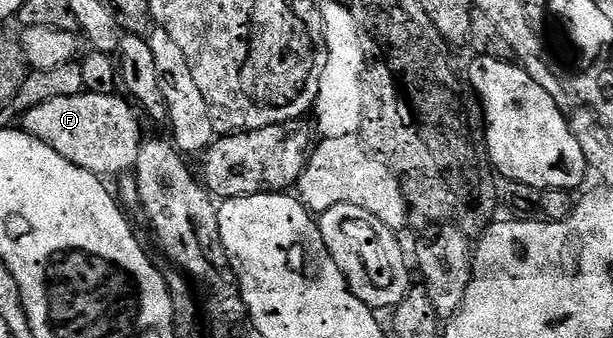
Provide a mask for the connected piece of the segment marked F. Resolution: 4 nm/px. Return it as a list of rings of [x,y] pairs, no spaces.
[[[85,92],[74,97],[46,100],[25,111],[21,115],[20,126],[76,167],[86,168],[92,174],[107,178],[112,174],[119,176],[129,173],[137,162],[144,135],[140,132],[133,105],[119,96],[115,93],[98,95]]]

